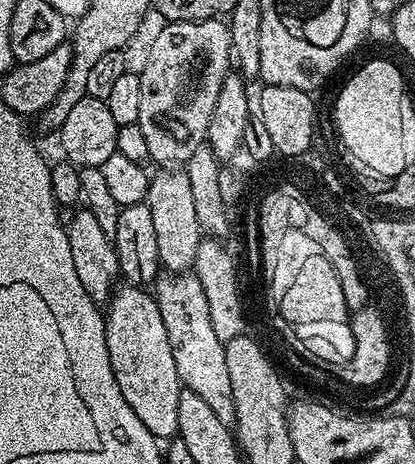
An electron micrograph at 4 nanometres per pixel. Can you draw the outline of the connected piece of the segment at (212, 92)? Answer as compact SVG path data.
M207 18L197 22L168 22L156 34L156 39L148 46L144 67L138 70L142 84L142 101L138 112L138 122L142 136L146 136L148 157L161 167L184 164L198 144L207 139L210 116L214 116L214 104L218 104L218 92L222 92L224 76L230 66L232 36L227 21Z

